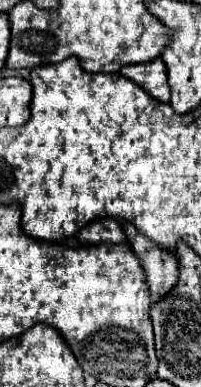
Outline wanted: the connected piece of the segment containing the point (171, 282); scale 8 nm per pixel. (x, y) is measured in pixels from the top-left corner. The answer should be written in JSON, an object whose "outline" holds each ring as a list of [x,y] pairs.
{"outline":[[[125,222],[123,228],[127,234],[129,246],[135,250],[135,254],[141,260],[141,268],[145,272],[149,292],[151,292],[151,304],[157,304],[179,282],[177,256],[157,250],[157,246],[153,246],[153,242],[149,242],[149,238],[139,234],[133,224]]]}

